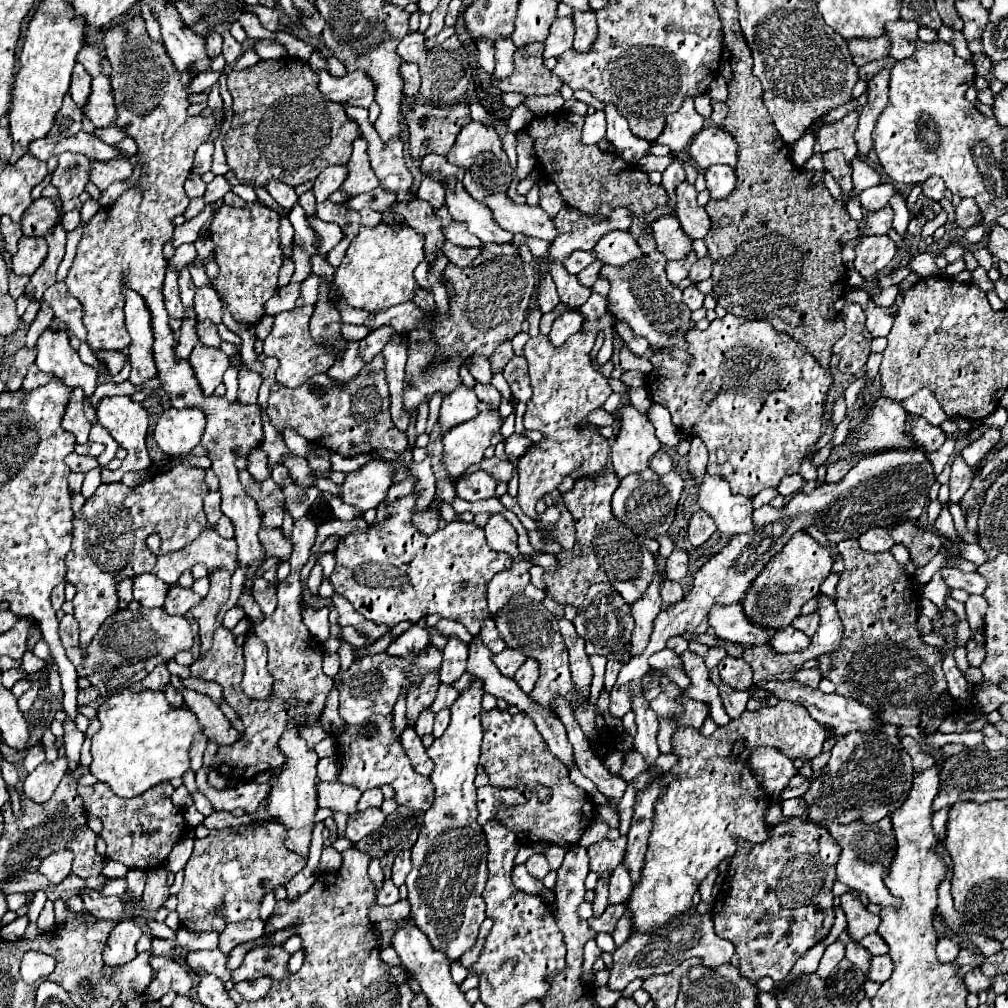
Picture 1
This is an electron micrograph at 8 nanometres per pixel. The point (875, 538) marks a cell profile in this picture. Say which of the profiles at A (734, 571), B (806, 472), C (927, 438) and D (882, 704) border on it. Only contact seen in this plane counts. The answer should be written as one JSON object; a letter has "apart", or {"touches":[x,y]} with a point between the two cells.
{"A":{"touches":[874,527]},"B":"apart","C":"apart","D":{"touches":[869,551]}}

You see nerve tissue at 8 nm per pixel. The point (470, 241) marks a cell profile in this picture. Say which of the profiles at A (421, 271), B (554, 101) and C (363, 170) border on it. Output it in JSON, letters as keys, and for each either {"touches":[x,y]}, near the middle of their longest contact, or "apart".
{"A":"apart","B":"apart","C":"apart"}

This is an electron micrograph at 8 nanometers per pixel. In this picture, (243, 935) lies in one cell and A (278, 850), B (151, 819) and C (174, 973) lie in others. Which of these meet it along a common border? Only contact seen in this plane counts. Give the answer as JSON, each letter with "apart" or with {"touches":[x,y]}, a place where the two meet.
{"A":{"touches":[237,922]},"B":"apart","C":"apart"}

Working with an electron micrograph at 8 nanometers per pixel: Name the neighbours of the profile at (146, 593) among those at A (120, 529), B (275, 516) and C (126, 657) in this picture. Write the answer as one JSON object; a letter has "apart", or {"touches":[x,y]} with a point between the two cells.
{"A":{"touches":[141,573]},"B":"apart","C":{"touches":[154,607]}}

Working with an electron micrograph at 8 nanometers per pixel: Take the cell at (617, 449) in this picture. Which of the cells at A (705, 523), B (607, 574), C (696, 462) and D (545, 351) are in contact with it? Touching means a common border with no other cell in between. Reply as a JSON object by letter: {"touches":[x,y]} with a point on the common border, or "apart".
{"A":"apart","B":{"touches":[614,472]},"C":"apart","D":{"touches":[609,454]}}

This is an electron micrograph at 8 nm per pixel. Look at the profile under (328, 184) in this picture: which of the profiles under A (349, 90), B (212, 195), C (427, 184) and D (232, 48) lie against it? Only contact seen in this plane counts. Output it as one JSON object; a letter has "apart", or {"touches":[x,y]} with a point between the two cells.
{"A":"apart","B":"apart","C":"apart","D":"apart"}

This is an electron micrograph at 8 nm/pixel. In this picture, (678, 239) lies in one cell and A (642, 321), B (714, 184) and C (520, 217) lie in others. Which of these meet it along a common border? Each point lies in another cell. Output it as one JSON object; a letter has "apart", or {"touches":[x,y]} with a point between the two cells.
{"A":{"touches":[656,246]},"B":"apart","C":"apart"}

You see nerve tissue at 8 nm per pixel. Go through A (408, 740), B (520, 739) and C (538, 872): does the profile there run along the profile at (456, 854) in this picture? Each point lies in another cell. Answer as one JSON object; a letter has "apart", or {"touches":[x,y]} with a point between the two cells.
{"A":{"touches":[431,759]},"B":{"touches":[482,736]},"C":"apart"}

